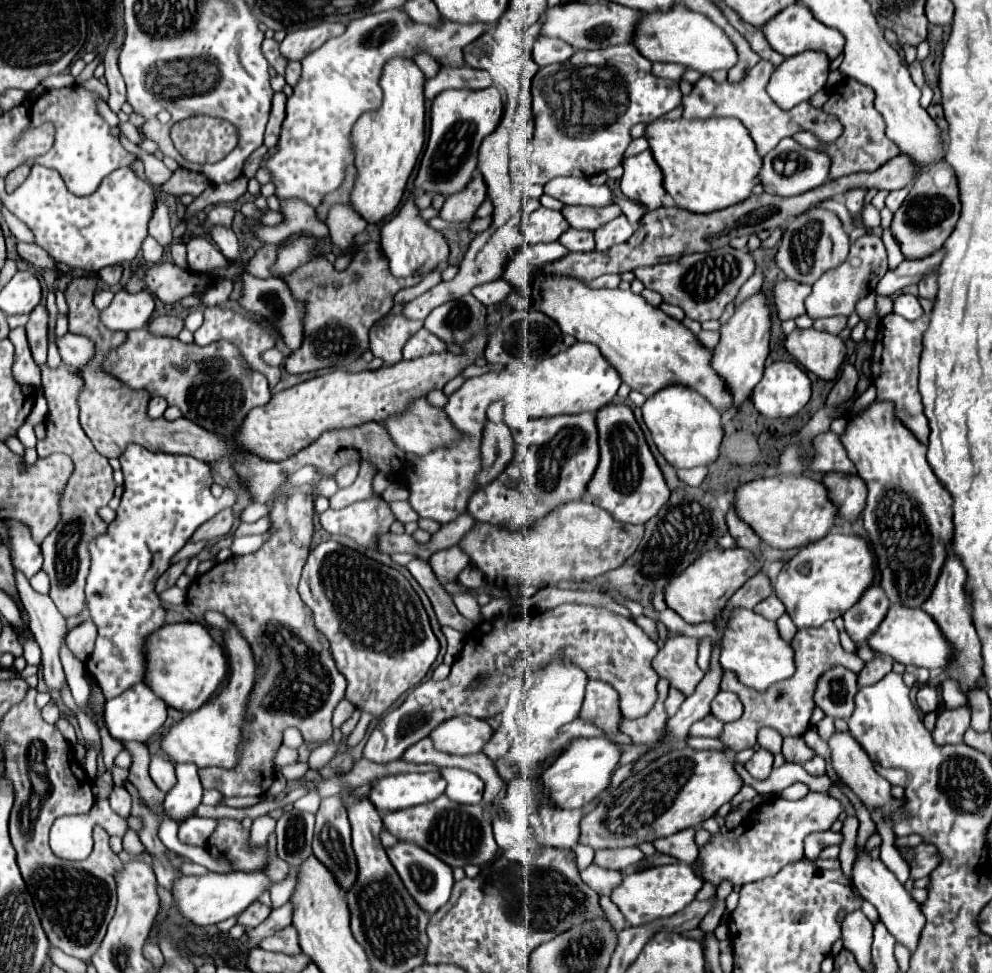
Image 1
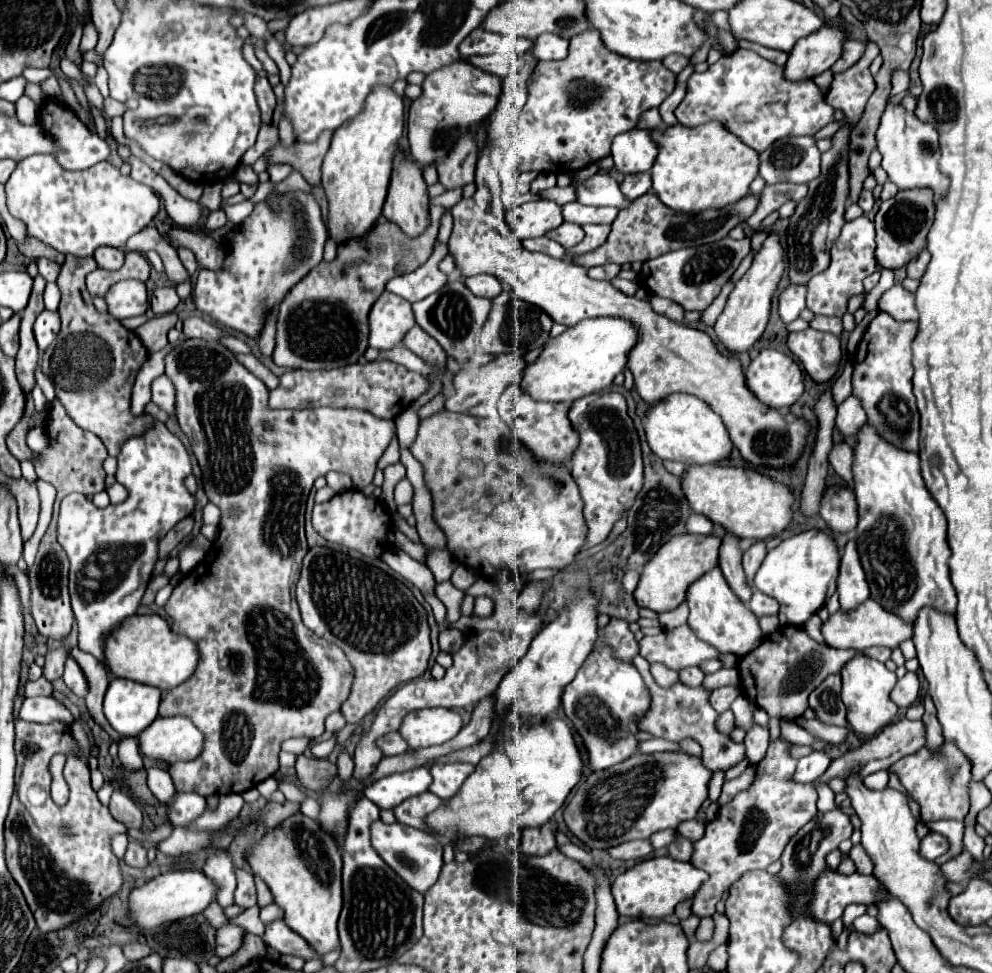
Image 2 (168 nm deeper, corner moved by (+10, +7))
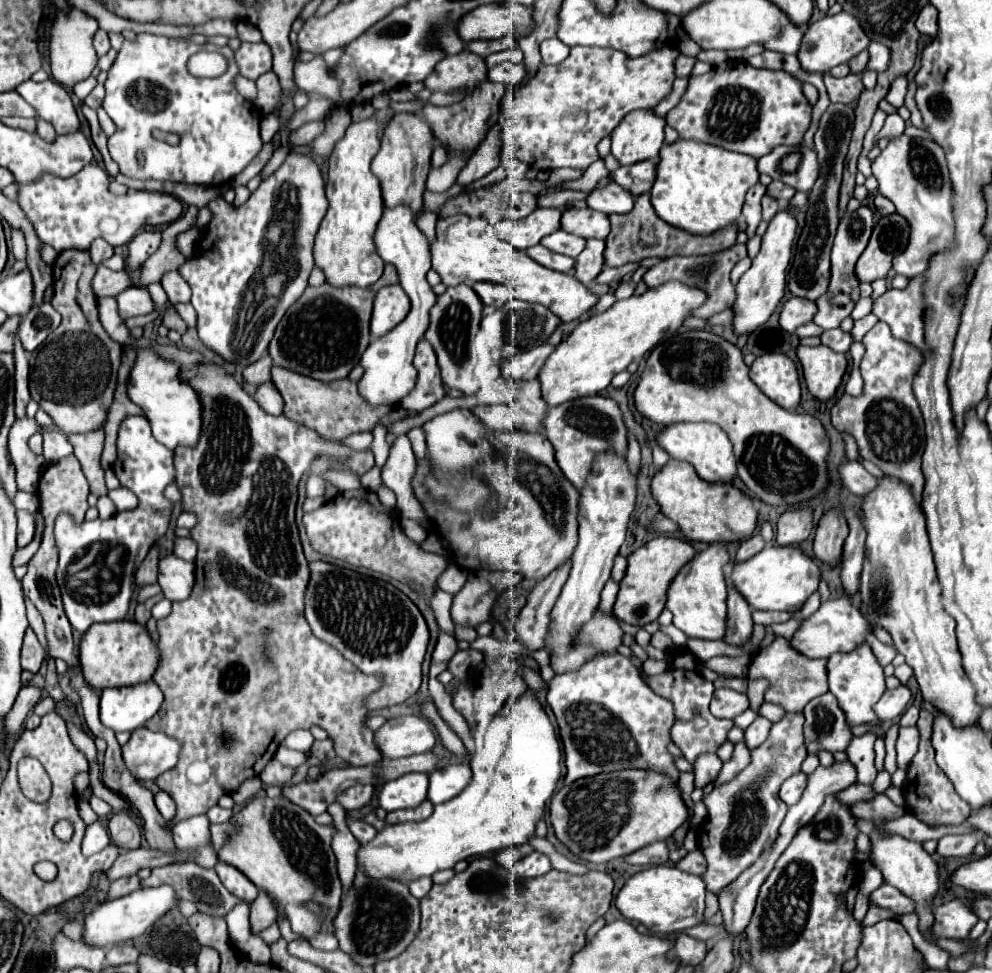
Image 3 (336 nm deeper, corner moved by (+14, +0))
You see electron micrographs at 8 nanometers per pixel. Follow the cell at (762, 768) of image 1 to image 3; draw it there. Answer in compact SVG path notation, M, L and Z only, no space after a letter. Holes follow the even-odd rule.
M756 717L756 721L744 731L744 741L746 741L746 747L752 751L756 747L760 747L766 737L768 737L768 731L770 731L772 723L766 719L766 717Z

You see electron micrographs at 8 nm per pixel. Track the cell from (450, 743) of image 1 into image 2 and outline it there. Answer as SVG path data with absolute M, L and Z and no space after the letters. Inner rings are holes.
M422 708L408 712L398 732L408 742L408 746L416 750L448 742L460 732L462 726L460 714L448 708Z

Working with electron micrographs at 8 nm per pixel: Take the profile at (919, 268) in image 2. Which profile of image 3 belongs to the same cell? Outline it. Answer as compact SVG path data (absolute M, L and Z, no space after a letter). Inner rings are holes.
M906 135L890 137L886 149L872 163L874 177L878 179L878 191L888 197L900 215L910 221L912 235L908 247L894 259L894 271L912 279L926 271L930 253L946 251L952 247L952 209L950 209L950 179L944 159L944 151L930 139L912 139ZM934 179L934 181L928 181ZM938 179L938 181L936 181Z

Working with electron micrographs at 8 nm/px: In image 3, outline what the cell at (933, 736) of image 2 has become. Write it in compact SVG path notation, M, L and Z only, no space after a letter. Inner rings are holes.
M922 709L916 727L920 731L920 747L918 747L918 753L914 755L910 767L908 767L908 777L906 777L904 787L902 787L906 807L908 807L910 813L914 813L920 821L924 821L928 825L960 825L960 823L966 821L966 817L972 813L972 809L956 793L952 781L944 775L944 771L934 761L934 749L932 749L932 743L930 743L932 711Z

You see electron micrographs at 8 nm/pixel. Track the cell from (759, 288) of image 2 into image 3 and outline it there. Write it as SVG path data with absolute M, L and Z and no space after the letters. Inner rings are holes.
M788 209L778 211L762 237L762 247L760 247L758 255L752 259L752 267L740 277L740 281L736 285L736 301L732 305L732 311L734 311L732 331L736 337L750 335L758 327L762 327L770 319L770 315L774 313L780 299L784 297L784 293L786 293L786 267L790 263L794 235L796 235L796 219L790 215Z

